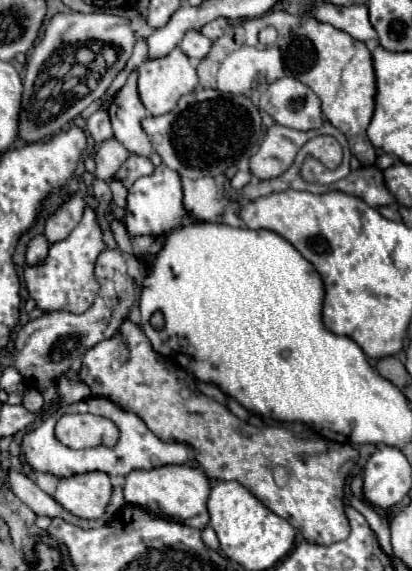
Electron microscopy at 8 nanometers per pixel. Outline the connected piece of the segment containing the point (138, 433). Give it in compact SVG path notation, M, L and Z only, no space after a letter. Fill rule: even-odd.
M89 397L89 399L61 407L55 415L45 419L37 429L29 431L23 437L23 453L27 455L27 461L33 469L53 473L57 477L69 477L69 475L87 473L87 471L103 471L107 475L127 475L133 469L153 469L153 467L171 465L171 463L185 465L189 461L189 447L185 443L165 443L165 441L161 441L157 435L153 435L147 429L147 425L137 415L121 411L115 403L111 403L109 399L103 399L103 397ZM67 413L93 413L93 415L103 415L103 417L111 419L121 431L117 445L113 449L91 447L91 449L79 449L79 451L61 445L61 441L55 437L53 429L55 429L55 423L59 421L59 417L63 417Z

